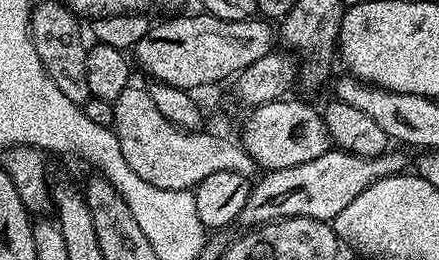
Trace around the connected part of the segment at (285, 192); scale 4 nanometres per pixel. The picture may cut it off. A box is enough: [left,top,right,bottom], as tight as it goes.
[239,148,406,228]

